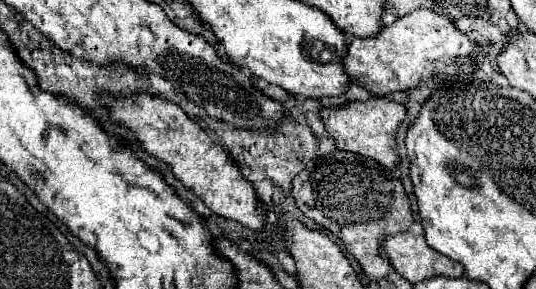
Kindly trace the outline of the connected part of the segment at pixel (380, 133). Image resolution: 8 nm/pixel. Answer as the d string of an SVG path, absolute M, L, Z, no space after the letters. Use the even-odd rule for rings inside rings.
M369 98L365 102L347 102L345 106L333 106L333 108L321 108L319 116L325 124L327 134L335 140L337 150L355 152L367 158L377 160L385 168L397 166L397 150L395 150L395 136L397 128L405 118L405 108L399 102L393 102L389 98Z

